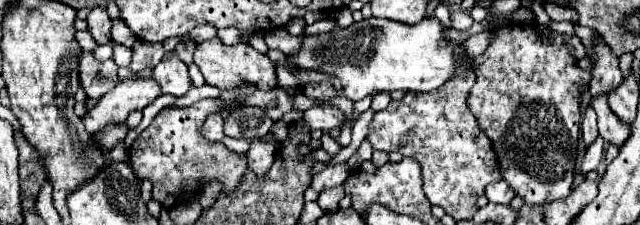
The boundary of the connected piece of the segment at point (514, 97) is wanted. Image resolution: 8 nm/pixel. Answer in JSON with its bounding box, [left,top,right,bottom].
[468,21,590,205]

